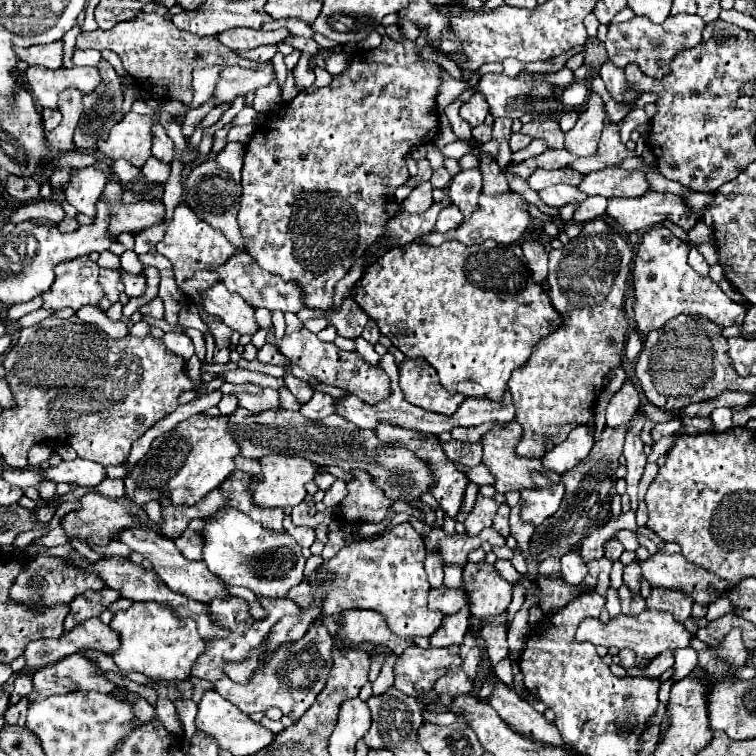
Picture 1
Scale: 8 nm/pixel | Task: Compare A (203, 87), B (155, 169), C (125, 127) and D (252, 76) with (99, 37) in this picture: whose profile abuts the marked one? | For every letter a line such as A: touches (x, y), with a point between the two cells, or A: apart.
A: touches (192, 77)
B: apart
C: apart
D: touches (240, 66)

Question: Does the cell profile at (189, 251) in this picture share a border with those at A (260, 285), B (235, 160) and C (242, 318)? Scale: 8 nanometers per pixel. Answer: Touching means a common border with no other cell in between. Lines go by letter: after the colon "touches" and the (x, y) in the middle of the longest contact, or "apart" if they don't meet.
A: touches (228, 258)
B: touches (210, 225)
C: touches (206, 288)

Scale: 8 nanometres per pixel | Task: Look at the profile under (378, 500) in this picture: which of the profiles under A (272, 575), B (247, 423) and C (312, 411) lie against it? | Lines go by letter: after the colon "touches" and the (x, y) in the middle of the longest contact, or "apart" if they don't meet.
A: apart
B: touches (375, 483)
C: apart

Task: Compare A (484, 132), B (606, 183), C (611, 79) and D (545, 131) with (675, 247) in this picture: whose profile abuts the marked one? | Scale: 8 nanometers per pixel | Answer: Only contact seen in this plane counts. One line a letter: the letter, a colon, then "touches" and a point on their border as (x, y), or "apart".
A: apart
B: apart
C: apart
D: apart

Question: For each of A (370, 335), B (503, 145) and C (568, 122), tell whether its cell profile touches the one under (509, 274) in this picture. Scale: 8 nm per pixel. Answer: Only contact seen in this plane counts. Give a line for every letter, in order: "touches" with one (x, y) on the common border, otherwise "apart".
A: touches (376, 323)
B: apart
C: apart

